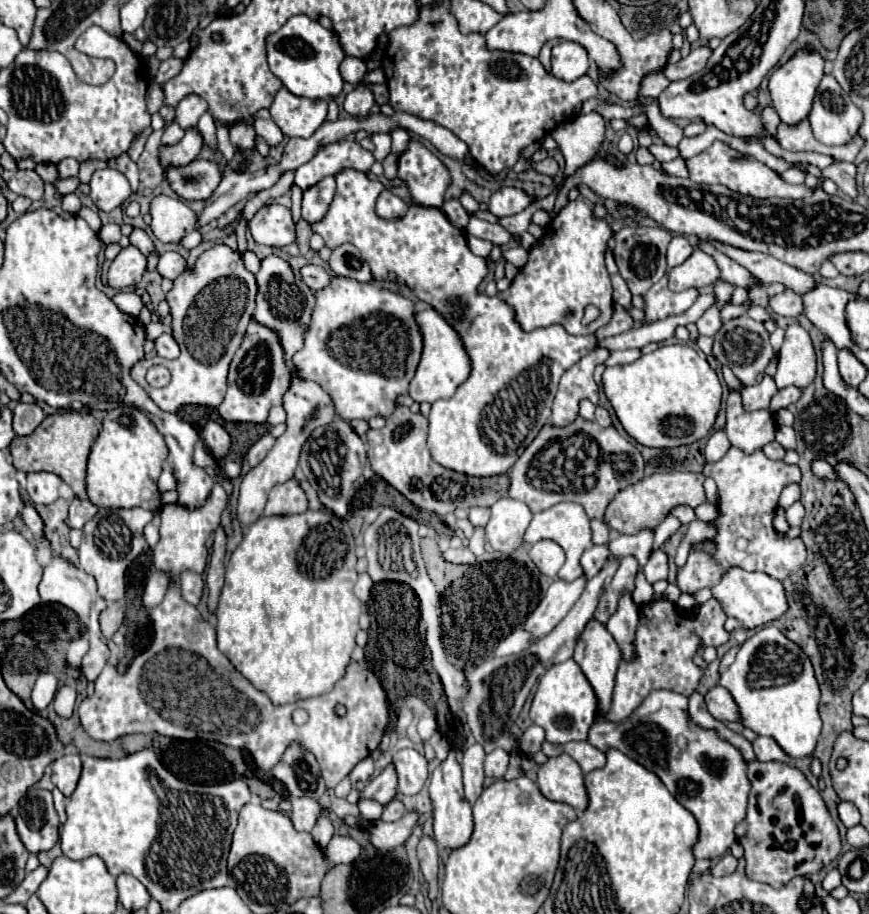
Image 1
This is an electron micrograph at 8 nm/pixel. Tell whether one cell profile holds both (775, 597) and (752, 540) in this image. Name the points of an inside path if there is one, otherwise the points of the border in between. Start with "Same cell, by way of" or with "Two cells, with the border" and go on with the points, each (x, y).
Two cells, with the border (711, 589), (715, 588), (715, 585), (718, 585), (722, 578), (734, 568), (741, 568), (748, 572), (766, 573), (783, 582)

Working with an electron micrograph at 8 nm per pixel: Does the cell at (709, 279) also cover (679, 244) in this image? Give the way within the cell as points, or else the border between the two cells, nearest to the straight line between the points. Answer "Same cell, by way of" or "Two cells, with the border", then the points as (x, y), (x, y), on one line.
Two cells, with the border (668, 268), (673, 268), (677, 265), (681, 265), (681, 263), (684, 263), (693, 254), (695, 246)

